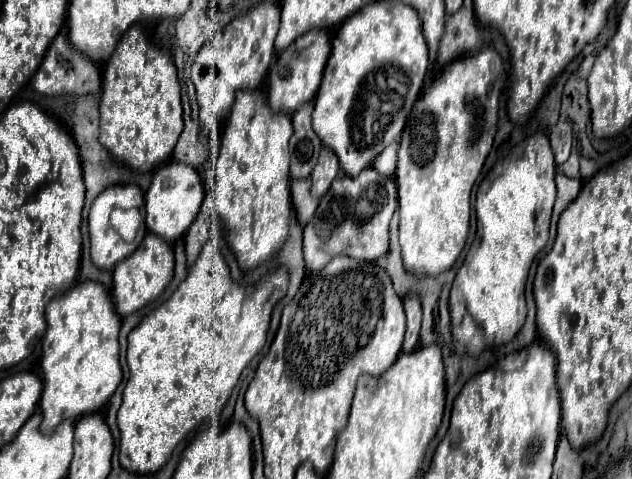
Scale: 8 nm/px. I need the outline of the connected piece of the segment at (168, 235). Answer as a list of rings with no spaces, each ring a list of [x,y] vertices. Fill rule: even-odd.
[[[168,160],[164,162],[146,192],[146,228],[148,232],[160,236],[166,242],[176,242],[180,236],[186,234],[188,226],[194,222],[200,206],[204,200],[204,182],[198,172],[184,162]]]

